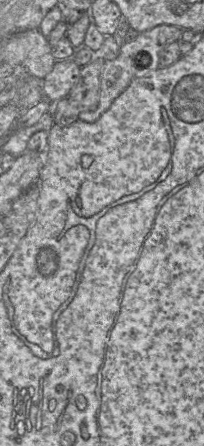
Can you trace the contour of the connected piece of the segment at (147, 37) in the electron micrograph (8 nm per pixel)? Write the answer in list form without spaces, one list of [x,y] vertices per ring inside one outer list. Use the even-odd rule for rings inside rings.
[[[158,25],[151,30],[139,33],[137,38],[129,43],[122,43],[117,58],[105,61],[101,73],[99,103],[95,110],[84,111],[79,119],[88,123],[97,121],[112,105],[113,101],[126,90],[133,79],[148,75],[160,67],[159,54],[169,44],[182,40],[183,29],[174,25]]]

